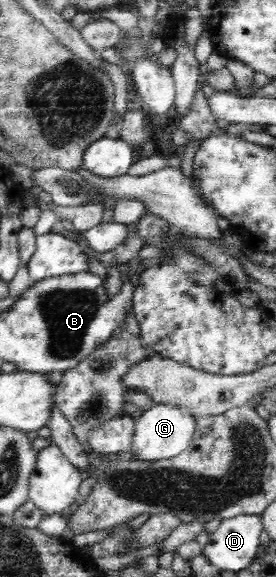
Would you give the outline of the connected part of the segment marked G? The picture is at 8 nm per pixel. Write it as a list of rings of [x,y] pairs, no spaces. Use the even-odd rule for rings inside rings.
[[[156,403],[150,410],[135,420],[134,446],[130,454],[134,456],[134,461],[155,462],[174,458],[184,452],[191,444],[195,434],[196,418],[183,410],[179,406],[172,406],[166,403]]]

